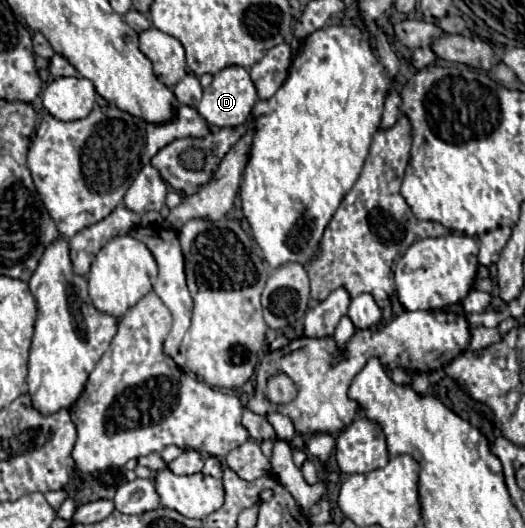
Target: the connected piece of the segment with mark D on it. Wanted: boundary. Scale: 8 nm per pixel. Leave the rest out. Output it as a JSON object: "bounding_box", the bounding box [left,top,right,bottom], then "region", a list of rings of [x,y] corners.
{"bounding_box":[198,67,256,127],"region":[[[226,67],[214,75],[214,81],[204,89],[204,97],[198,105],[198,113],[216,127],[238,127],[248,119],[248,111],[252,111],[252,103],[256,103],[256,87],[244,67]]]}

